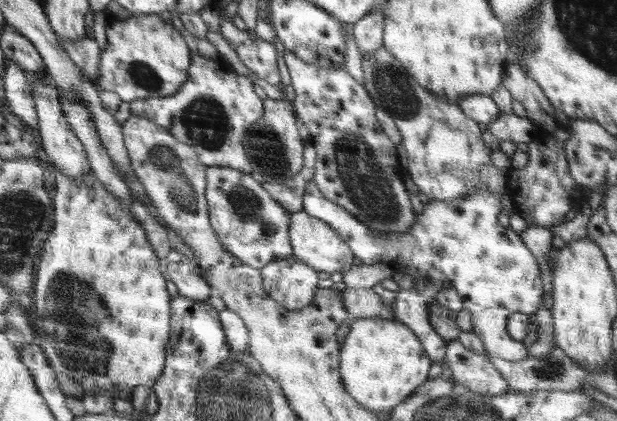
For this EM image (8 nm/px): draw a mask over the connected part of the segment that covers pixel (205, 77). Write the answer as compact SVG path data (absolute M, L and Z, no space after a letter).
M191 54L188 79L178 91L166 98L154 96L137 99L130 104L130 115L140 116L168 130L176 139L190 146L198 155L198 160L206 167L232 167L246 174L251 174L251 164L247 159L243 139L252 125L264 111L263 99L254 92L254 85L247 76L238 74L229 63L219 59L211 60L198 54Z

